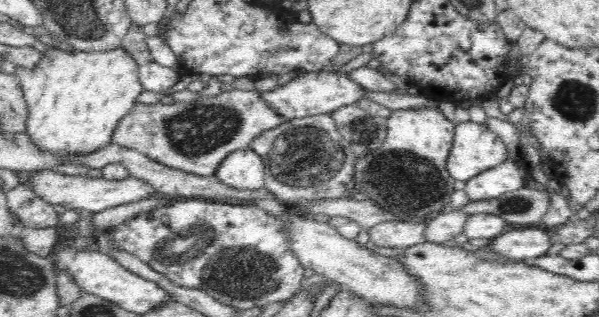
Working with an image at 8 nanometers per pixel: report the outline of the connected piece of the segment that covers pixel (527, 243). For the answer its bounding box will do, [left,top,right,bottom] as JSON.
[486,227,552,261]

